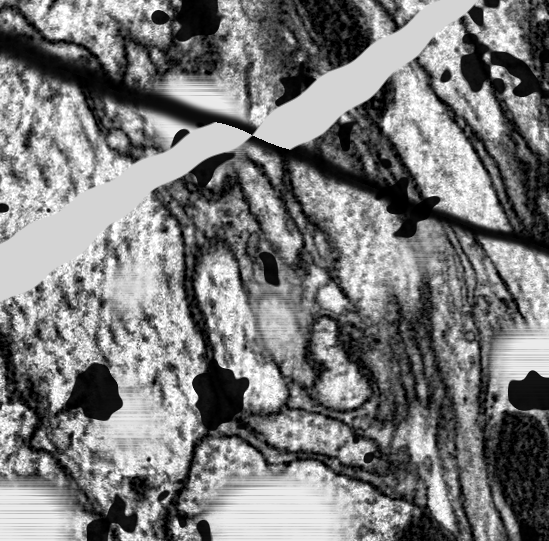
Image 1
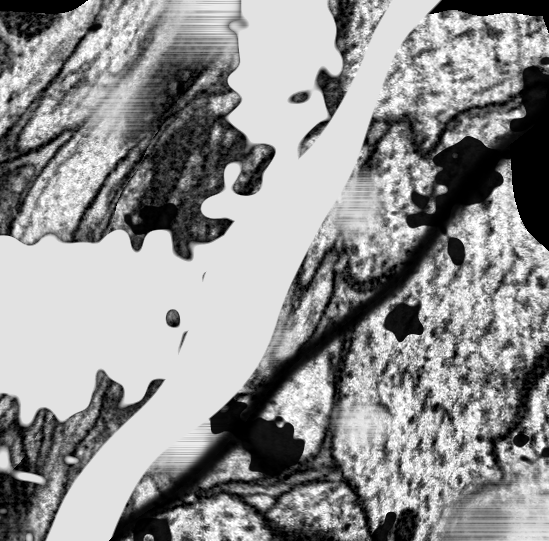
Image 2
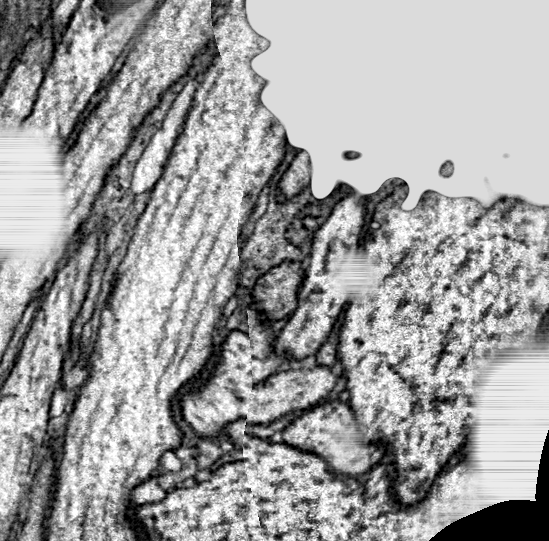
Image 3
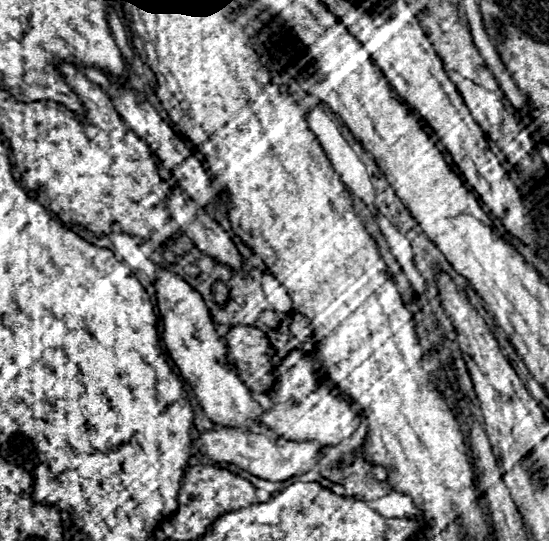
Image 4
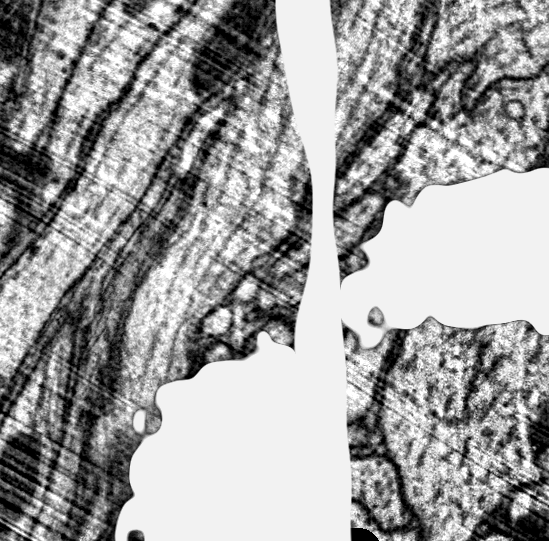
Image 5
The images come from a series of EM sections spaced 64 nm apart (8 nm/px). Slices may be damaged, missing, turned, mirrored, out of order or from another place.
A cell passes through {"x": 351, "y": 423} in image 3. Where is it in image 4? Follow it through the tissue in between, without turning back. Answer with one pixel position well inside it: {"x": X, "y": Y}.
{"x": 205, "y": 492}

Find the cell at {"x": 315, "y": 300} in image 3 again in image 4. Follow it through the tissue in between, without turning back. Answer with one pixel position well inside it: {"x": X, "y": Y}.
{"x": 197, "y": 351}

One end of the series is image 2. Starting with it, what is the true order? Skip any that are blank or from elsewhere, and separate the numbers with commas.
2, 1, 5, 4, 3

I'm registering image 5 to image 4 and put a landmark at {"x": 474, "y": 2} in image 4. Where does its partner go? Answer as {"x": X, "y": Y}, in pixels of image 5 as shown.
{"x": 32, "y": 7}

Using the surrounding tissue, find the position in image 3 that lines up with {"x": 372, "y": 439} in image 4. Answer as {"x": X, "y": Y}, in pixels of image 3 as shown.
{"x": 159, "y": 425}

